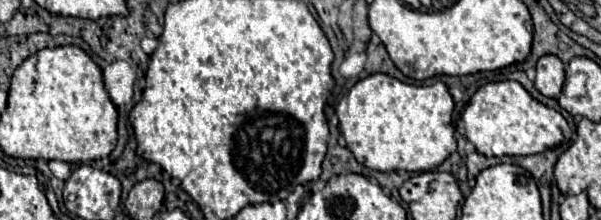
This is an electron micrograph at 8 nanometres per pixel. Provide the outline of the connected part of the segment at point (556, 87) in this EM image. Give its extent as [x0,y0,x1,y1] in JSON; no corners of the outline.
[535,55,565,99]

